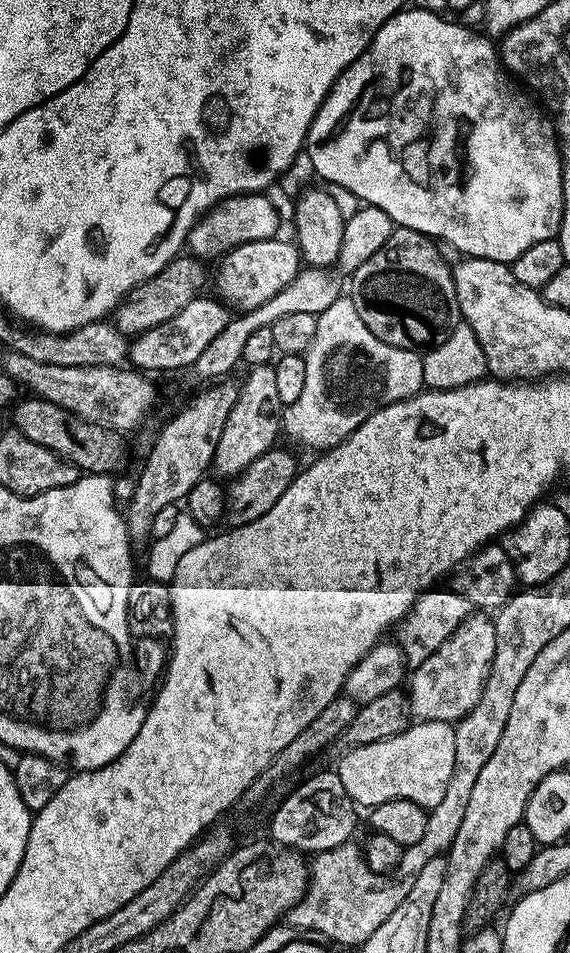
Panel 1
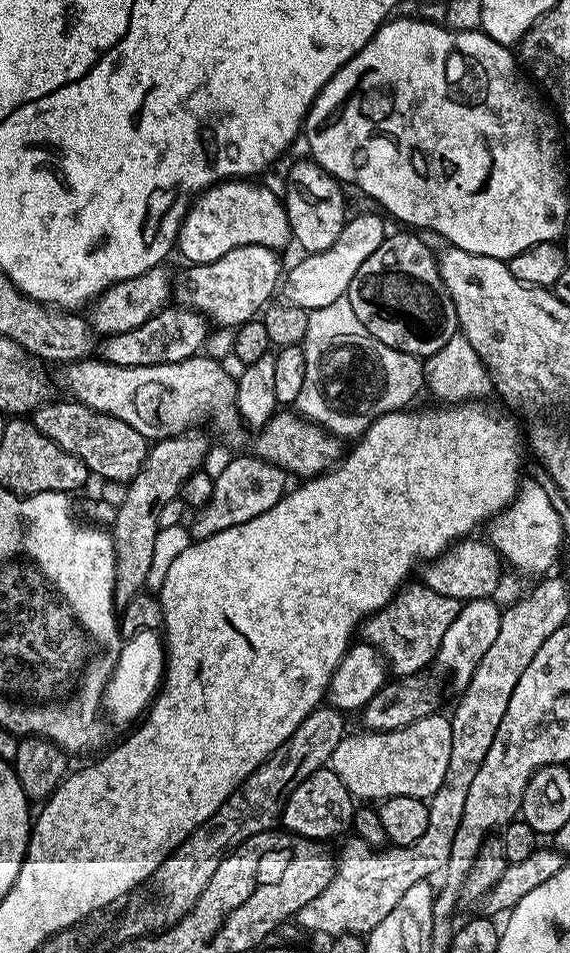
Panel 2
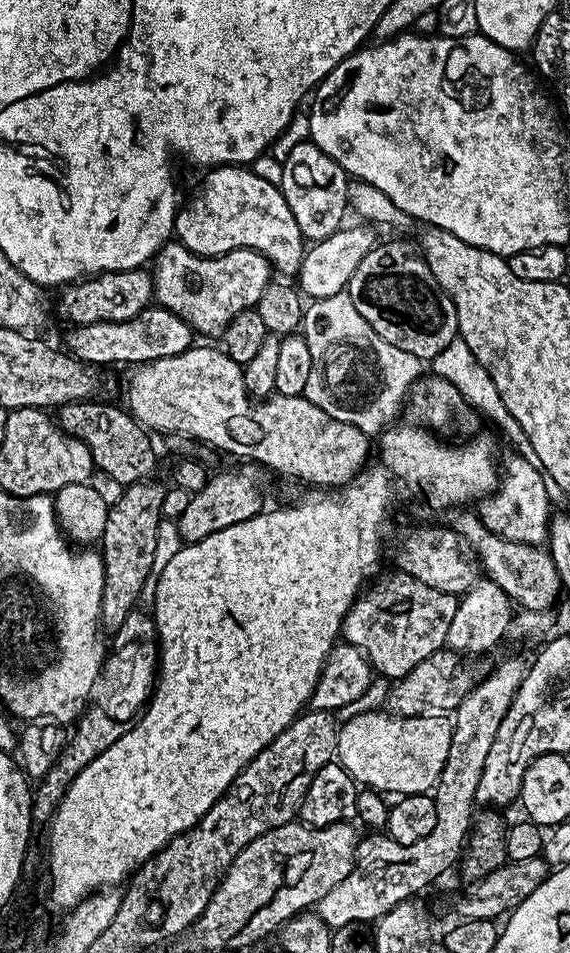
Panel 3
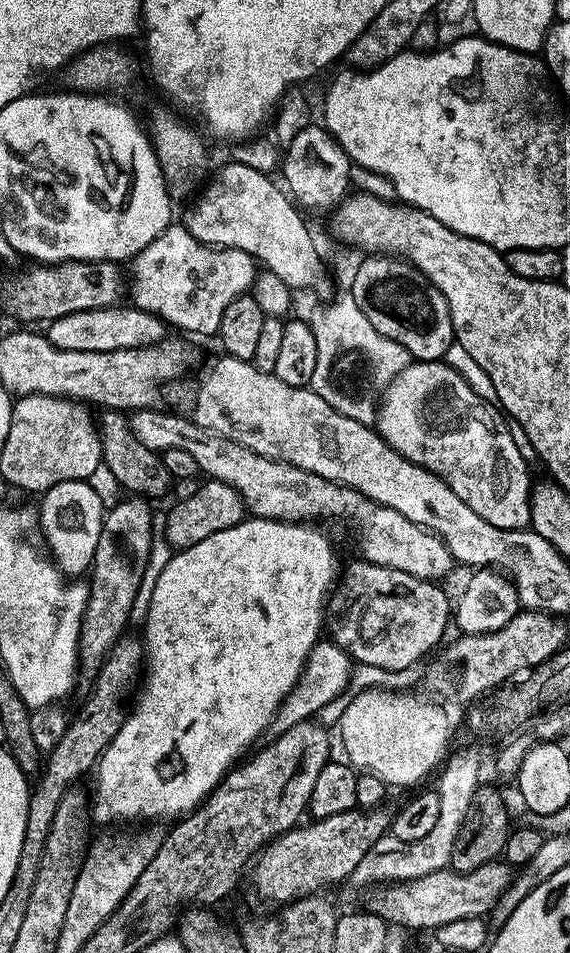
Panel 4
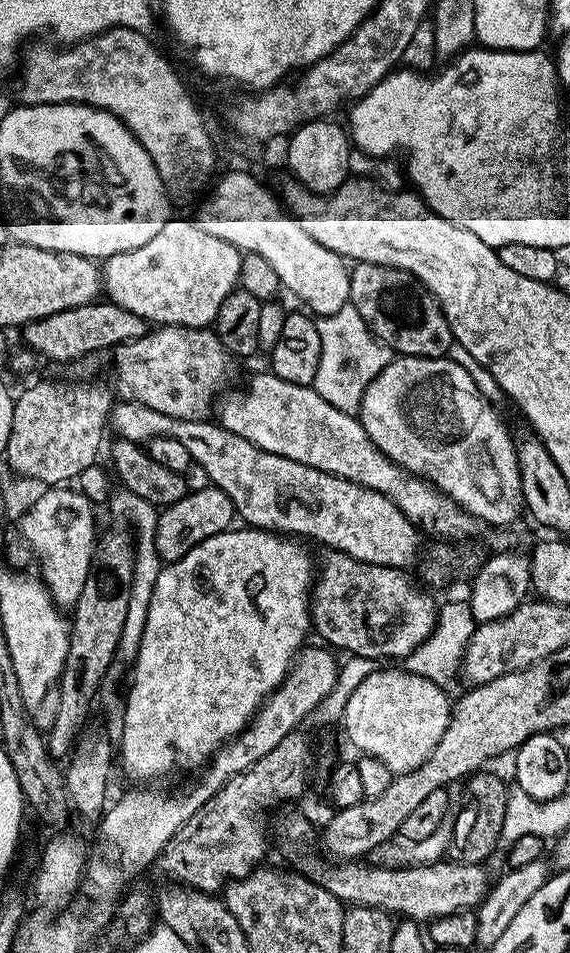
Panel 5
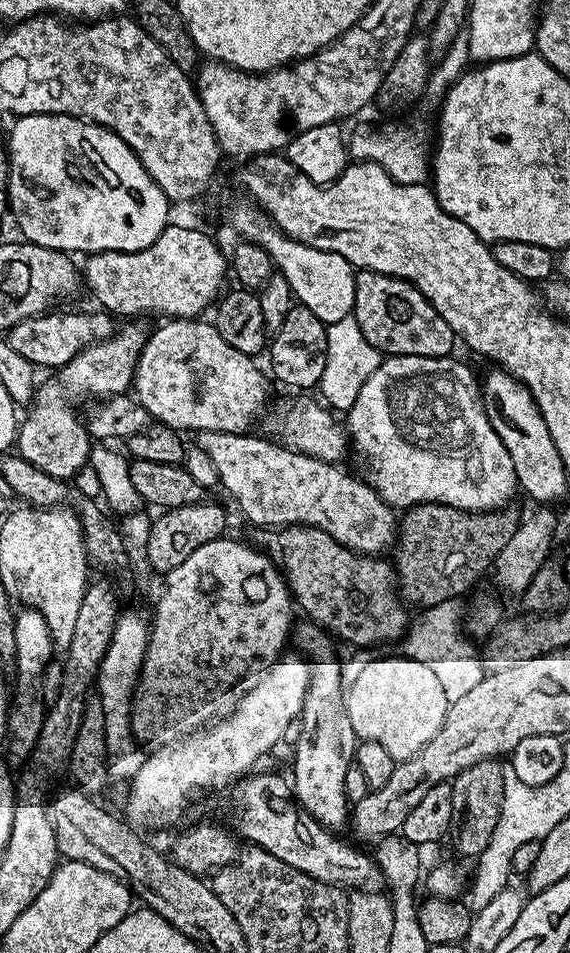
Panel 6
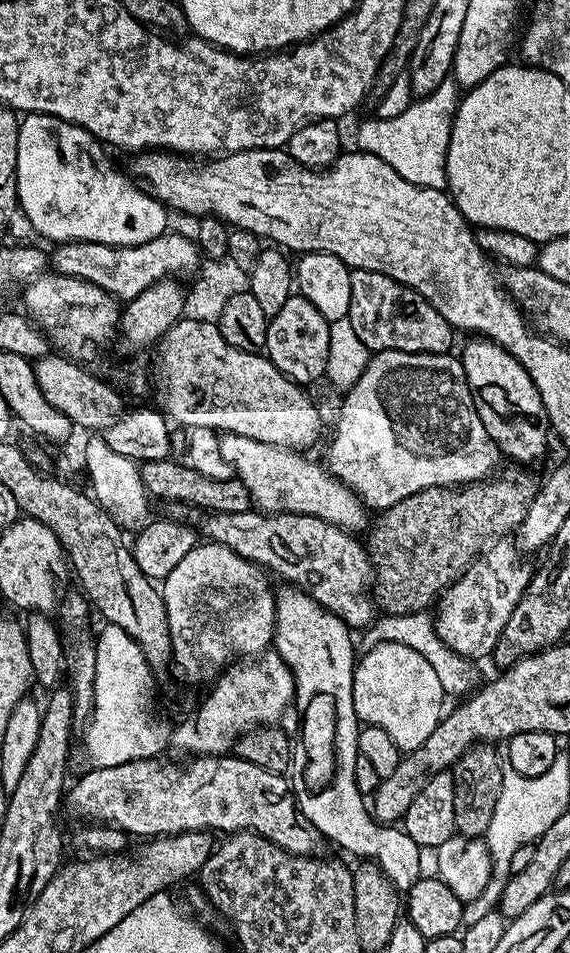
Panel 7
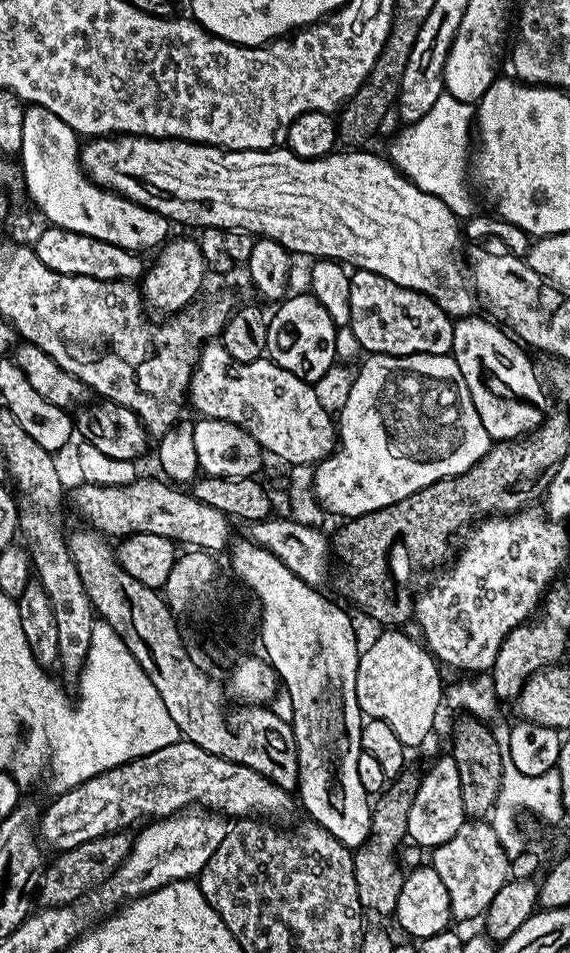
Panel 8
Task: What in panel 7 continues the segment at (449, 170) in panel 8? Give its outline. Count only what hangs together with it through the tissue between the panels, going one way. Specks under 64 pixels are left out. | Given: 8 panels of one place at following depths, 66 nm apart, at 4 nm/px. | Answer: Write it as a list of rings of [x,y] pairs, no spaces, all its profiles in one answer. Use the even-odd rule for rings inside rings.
[[[449,78],[442,81],[430,96],[419,97],[405,112],[389,120],[364,120],[356,132],[355,147],[382,158],[391,168],[398,170],[406,182],[419,188],[443,189],[448,182],[446,158],[452,133],[452,118],[456,115],[458,85]]]

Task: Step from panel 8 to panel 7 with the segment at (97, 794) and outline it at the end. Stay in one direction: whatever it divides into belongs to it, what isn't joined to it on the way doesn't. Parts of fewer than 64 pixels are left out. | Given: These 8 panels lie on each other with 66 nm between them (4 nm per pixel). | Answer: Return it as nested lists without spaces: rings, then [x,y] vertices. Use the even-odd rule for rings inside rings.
[[[234,754],[197,755],[189,759],[189,764],[184,765],[171,764],[164,759],[131,760],[109,768],[89,767],[90,770],[85,776],[78,777],[73,784],[71,781],[66,792],[66,808],[74,815],[88,820],[84,822],[120,828],[132,838],[175,836],[178,832],[205,830],[211,830],[213,833],[224,832],[220,834],[257,832],[295,856],[310,856],[319,853],[320,847],[325,847],[324,837],[312,825],[310,818],[302,814],[302,810],[296,804],[296,795],[292,792],[291,783],[281,773],[254,766],[254,762],[246,762]]]

